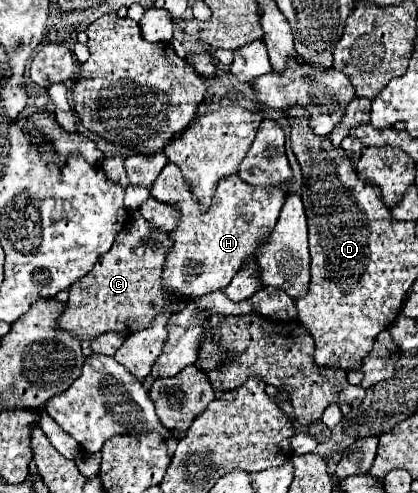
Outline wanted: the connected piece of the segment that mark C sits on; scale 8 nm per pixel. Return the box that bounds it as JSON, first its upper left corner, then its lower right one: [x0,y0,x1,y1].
[57,211,171,355]

